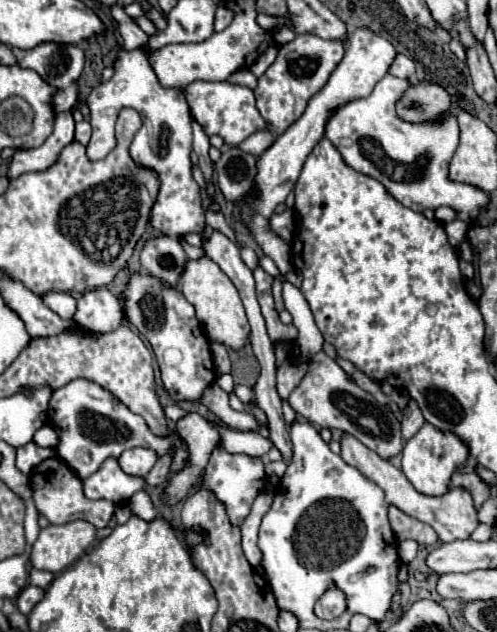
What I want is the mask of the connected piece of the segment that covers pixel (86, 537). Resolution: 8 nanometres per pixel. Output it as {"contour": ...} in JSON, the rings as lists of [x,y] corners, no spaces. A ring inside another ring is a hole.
{"contour":[[[71,521],[41,529],[31,549],[33,567],[51,573],[67,569],[93,543],[95,531],[97,529],[87,521]]]}

